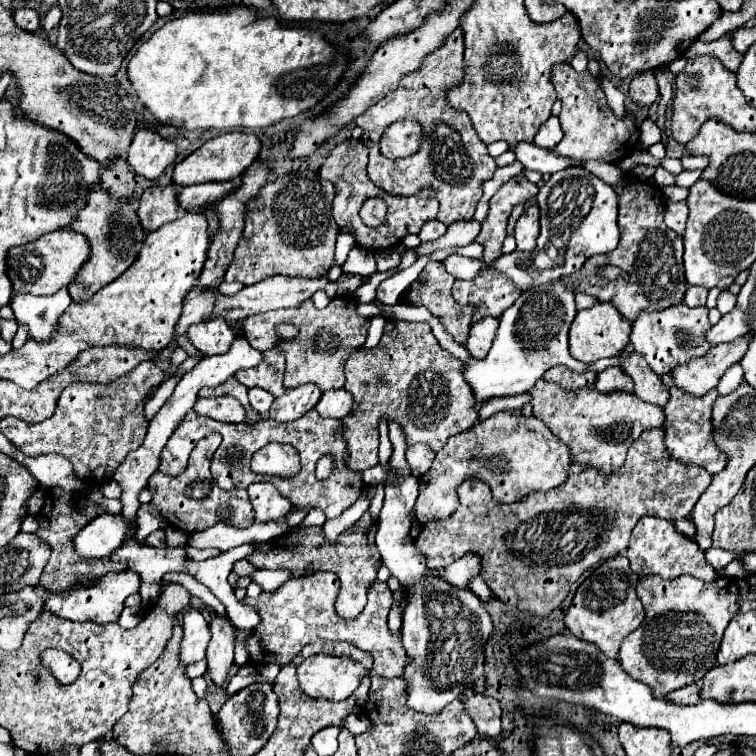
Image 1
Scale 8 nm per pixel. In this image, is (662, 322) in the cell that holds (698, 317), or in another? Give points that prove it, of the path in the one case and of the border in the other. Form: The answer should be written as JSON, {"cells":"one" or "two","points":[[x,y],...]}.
{"cells":"one","points":[[680,323]]}

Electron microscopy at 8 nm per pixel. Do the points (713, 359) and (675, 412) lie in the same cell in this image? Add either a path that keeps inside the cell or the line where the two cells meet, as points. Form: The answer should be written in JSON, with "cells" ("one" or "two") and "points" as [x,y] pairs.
{"cells":"two","points":[[669,389],[673,387],[679,388],[691,397],[702,397],[710,392],[710,390],[716,389]]}

